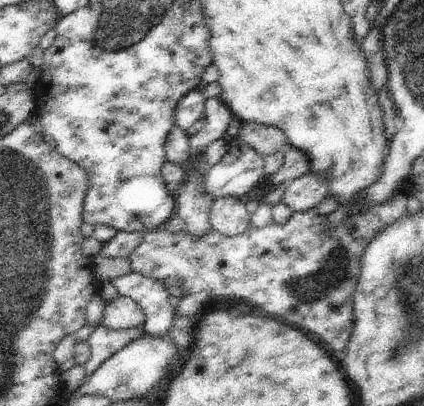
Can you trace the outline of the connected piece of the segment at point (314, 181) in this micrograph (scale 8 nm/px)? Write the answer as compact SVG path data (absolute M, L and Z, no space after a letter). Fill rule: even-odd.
M308 173L287 186L282 200L294 208L294 212L310 212L320 206L330 192L330 180L320 173Z

